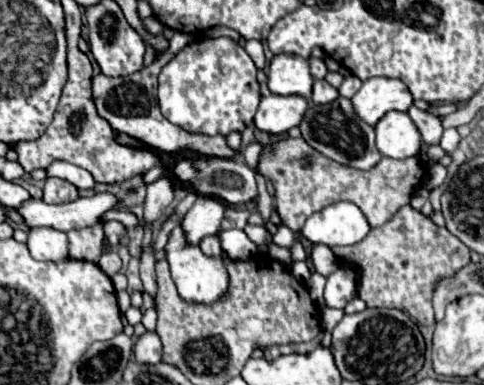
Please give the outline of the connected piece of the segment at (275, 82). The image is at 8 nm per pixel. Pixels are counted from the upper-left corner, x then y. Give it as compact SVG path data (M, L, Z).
M276 55L268 67L268 89L276 95L312 95L312 75L308 59L300 55Z

